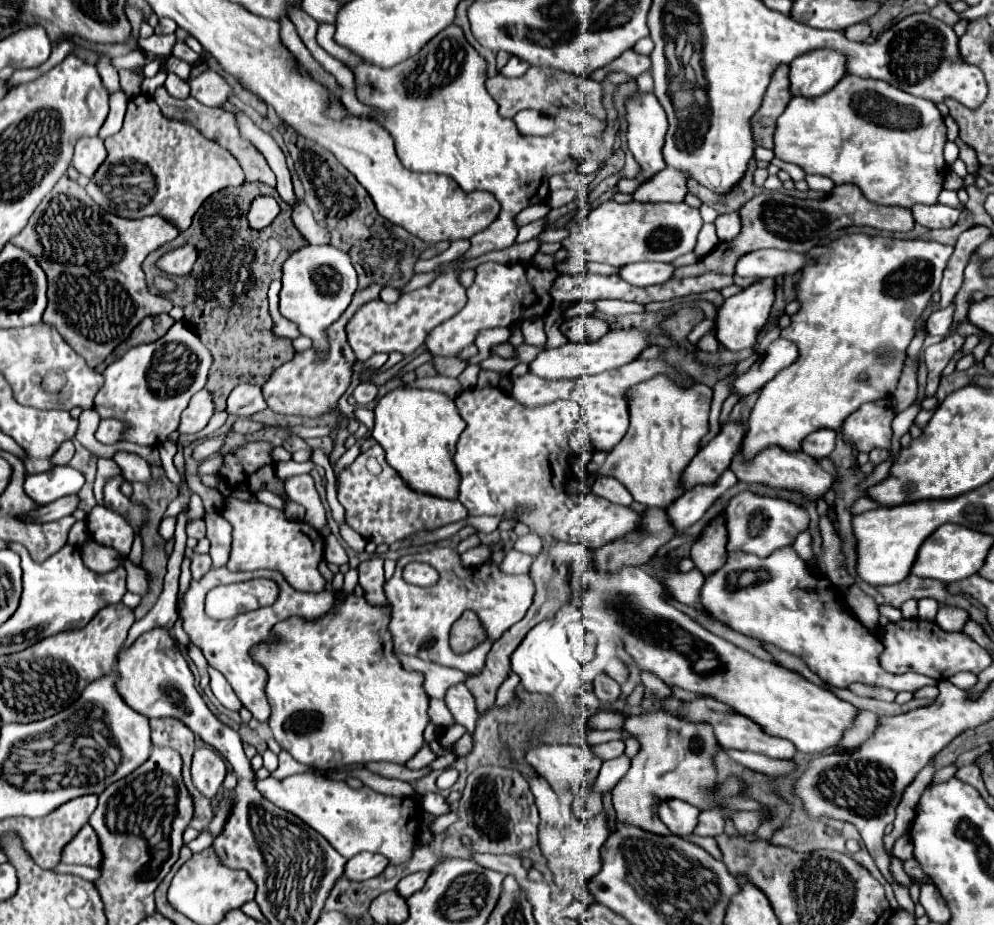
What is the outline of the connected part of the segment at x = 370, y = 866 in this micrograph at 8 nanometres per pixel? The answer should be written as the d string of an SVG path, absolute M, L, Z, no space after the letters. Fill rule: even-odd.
M358 853L346 863L344 877L350 881L366 881L382 873L388 865L388 859L374 853Z

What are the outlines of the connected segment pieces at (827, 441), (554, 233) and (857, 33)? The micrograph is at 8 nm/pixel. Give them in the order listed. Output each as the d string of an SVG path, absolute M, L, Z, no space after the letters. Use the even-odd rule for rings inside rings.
M818 429L818 431L810 433L810 437L806 437L802 441L802 451L816 457L816 459L822 459L822 457L832 453L834 439L836 439L834 429Z
M548 229L548 231L542 231L534 239L540 243L554 243L554 241L562 241L562 237L566 237L566 235L568 235L566 229Z
M858 23L858 25L850 25L848 29L844 29L846 39L850 41L866 41L866 37L870 35L870 27L866 23Z

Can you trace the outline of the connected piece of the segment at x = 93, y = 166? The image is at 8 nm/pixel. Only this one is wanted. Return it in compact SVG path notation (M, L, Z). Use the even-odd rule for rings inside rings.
M82 137L76 143L76 153L74 153L72 165L80 175L92 177L94 171L98 169L98 165L104 161L104 157L106 157L106 149L104 149L104 141L100 137Z

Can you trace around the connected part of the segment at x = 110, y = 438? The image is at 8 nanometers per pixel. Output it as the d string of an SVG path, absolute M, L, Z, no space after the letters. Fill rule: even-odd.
M102 419L100 427L96 431L96 439L100 443L118 443L122 429L124 429L124 425L120 421L116 421L116 419Z

